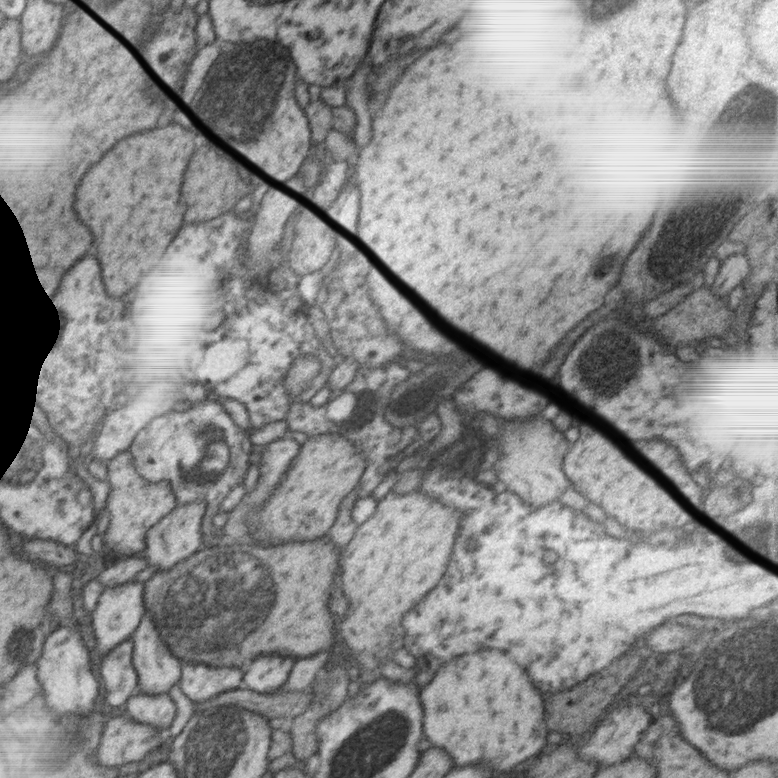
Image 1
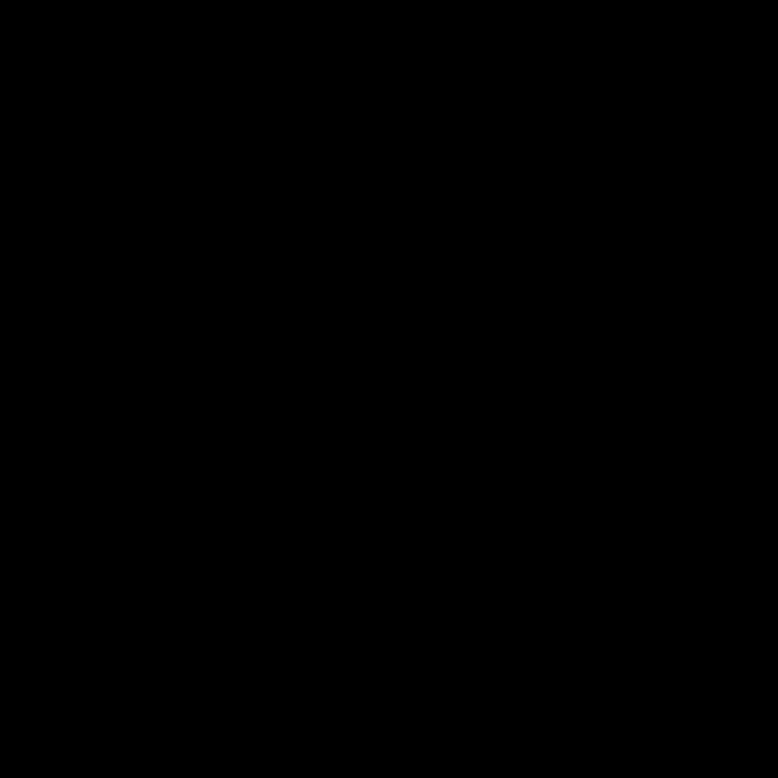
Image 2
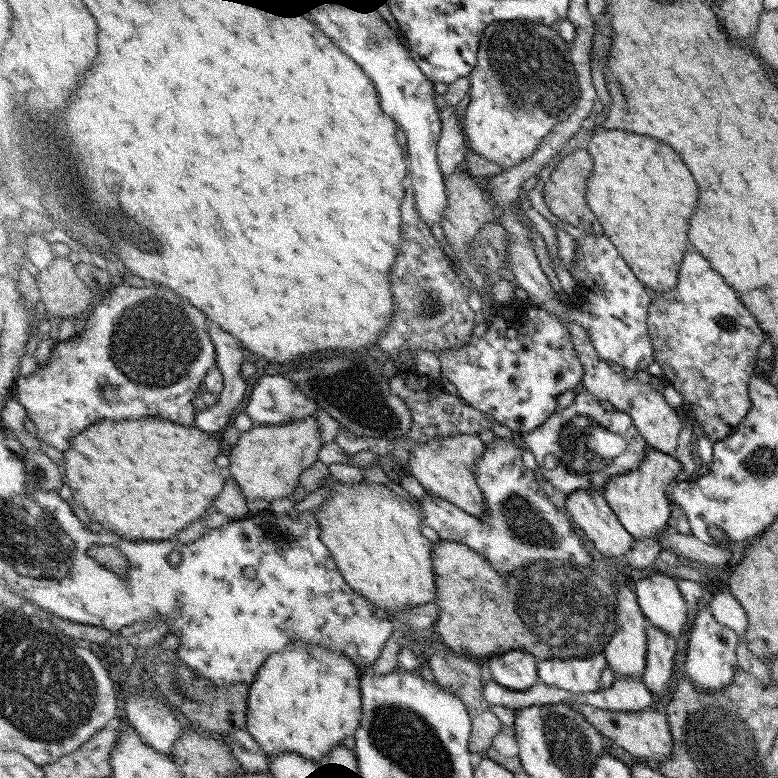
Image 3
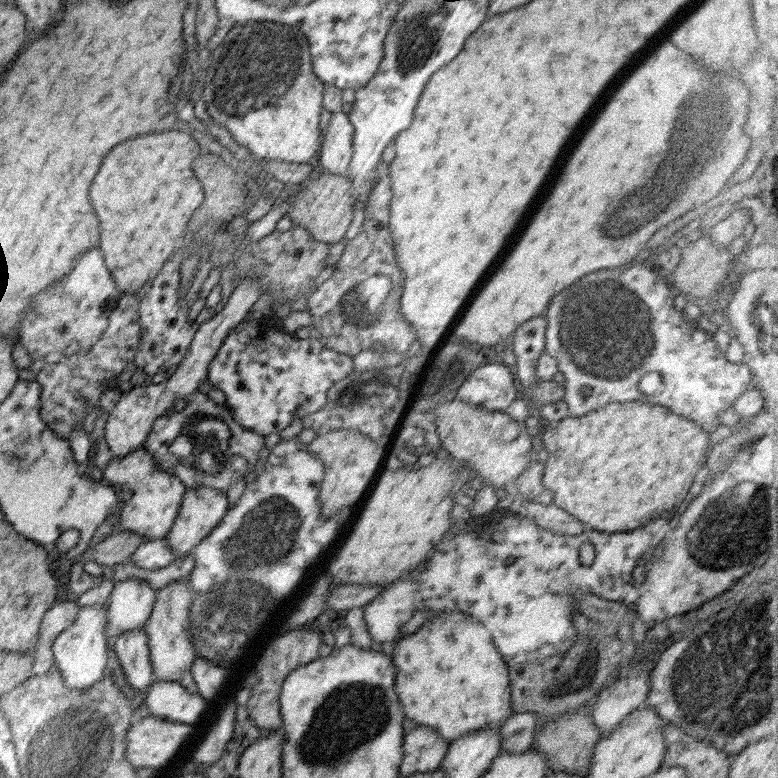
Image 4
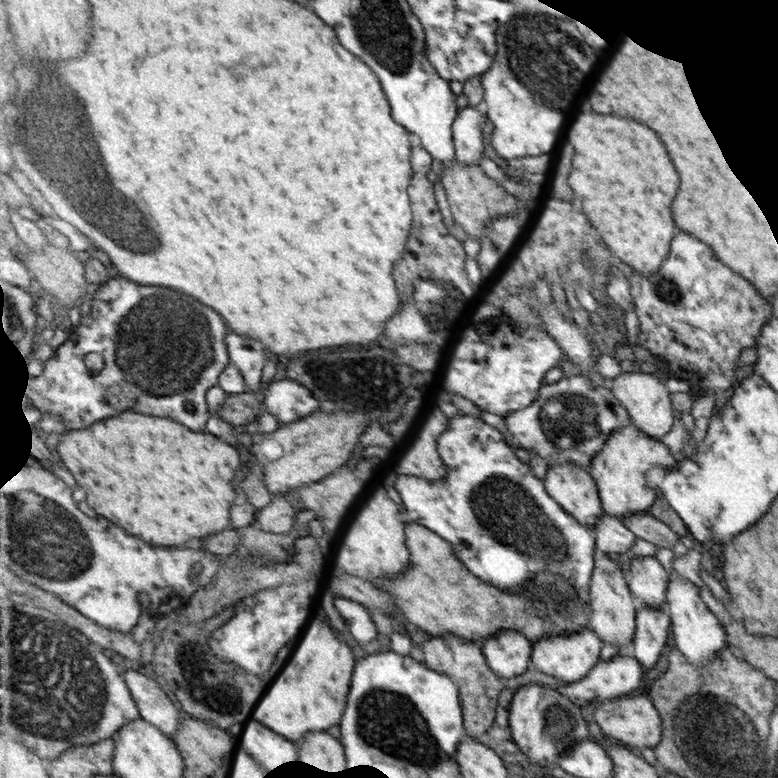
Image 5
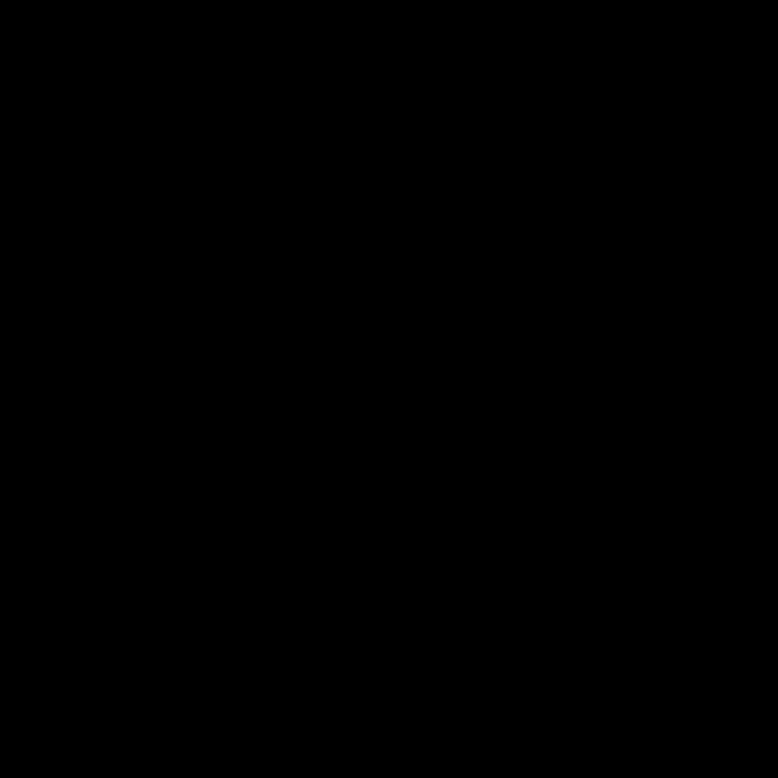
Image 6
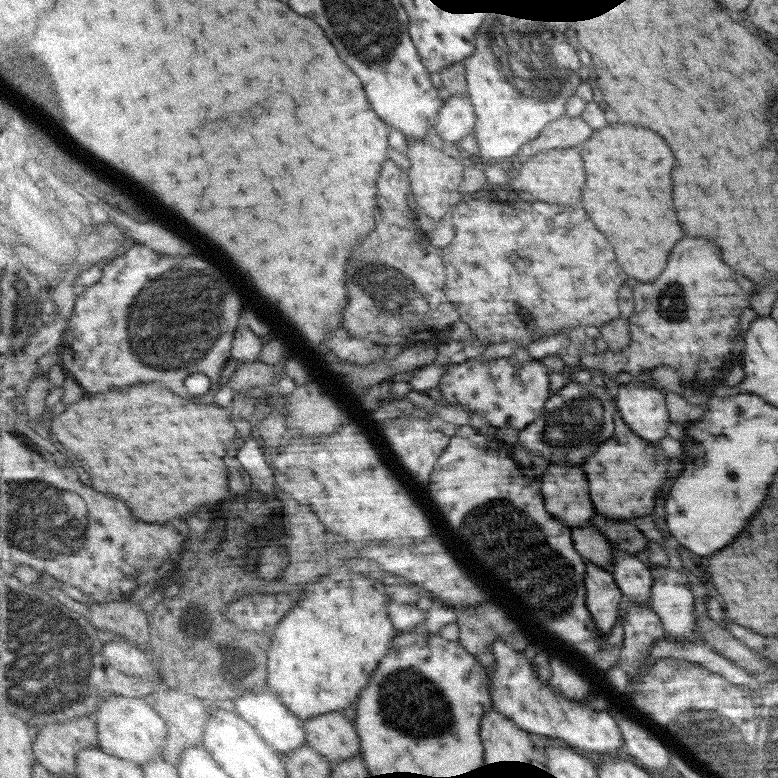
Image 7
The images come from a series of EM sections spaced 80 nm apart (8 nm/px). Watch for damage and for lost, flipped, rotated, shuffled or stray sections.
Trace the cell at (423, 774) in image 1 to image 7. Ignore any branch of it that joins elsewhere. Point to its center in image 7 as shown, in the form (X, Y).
(337, 739)

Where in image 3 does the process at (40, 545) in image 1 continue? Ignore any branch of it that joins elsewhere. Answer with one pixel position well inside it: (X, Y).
(688, 547)

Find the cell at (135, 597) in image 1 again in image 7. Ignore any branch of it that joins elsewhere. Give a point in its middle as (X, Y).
(634, 577)

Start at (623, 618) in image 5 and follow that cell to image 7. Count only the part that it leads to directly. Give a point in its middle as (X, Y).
(604, 599)

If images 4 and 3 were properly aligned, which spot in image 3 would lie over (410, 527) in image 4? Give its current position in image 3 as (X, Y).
(350, 538)

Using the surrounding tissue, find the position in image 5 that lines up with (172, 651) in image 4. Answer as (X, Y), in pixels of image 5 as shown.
(615, 635)

